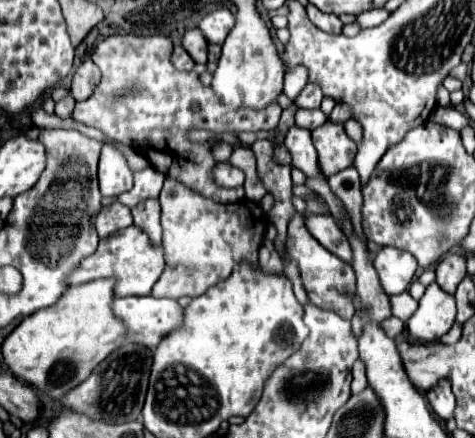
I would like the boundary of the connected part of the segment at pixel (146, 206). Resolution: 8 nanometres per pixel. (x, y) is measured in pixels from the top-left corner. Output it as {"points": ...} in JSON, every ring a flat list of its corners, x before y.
{"points":[[145,199,139,205,135,205,131,209,131,213,133,213,135,225,139,225,143,231,147,231,151,241,159,243,161,241,161,225,159,225,161,205,159,205,159,199]]}

